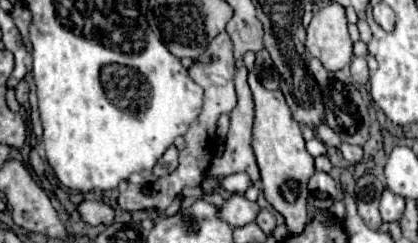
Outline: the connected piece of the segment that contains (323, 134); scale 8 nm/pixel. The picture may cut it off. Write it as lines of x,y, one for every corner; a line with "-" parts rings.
321,124
321,126
317,126
317,130
315,130
315,136
319,138
319,140
323,140
325,144
331,144
331,146
339,146
341,144
341,140
339,140
339,136
327,126
327,124

